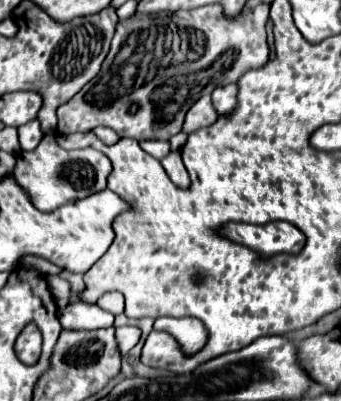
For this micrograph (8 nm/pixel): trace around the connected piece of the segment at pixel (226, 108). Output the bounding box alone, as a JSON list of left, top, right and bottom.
[212,84,238,116]

